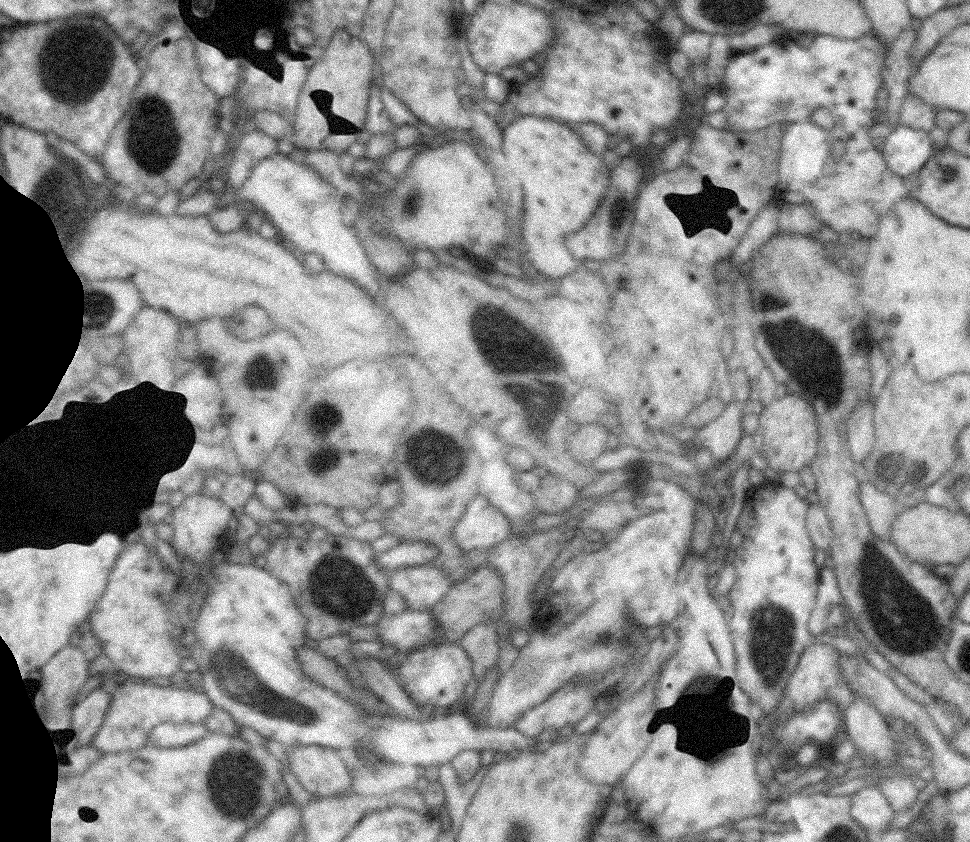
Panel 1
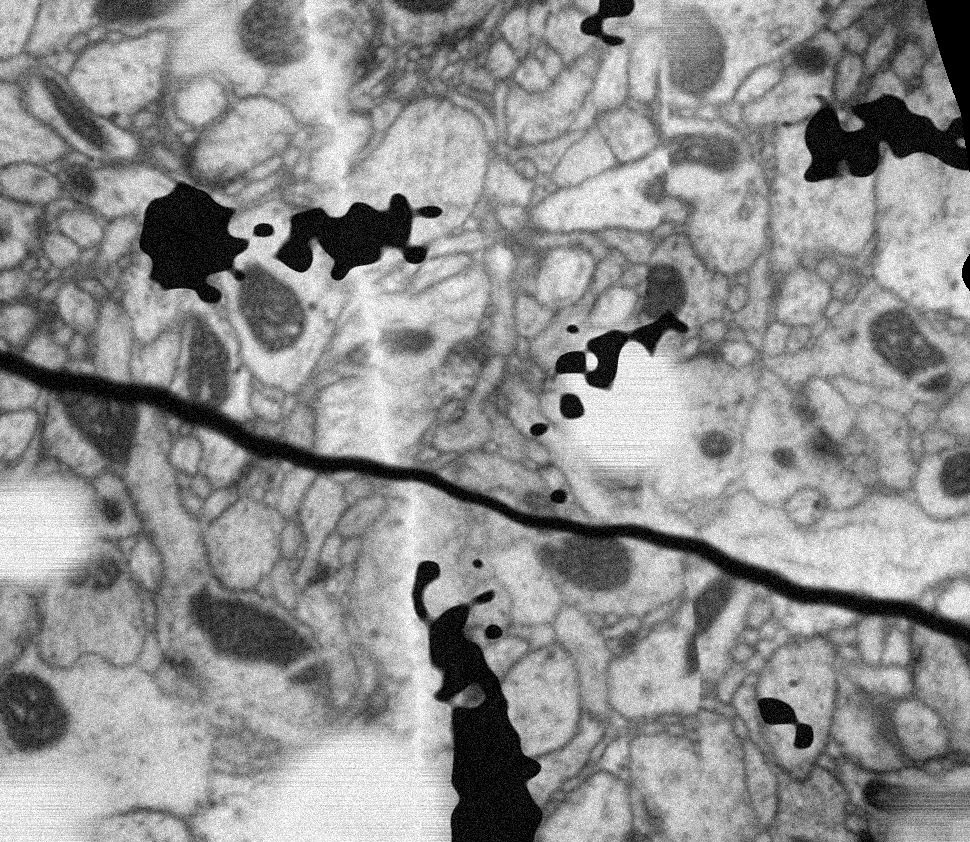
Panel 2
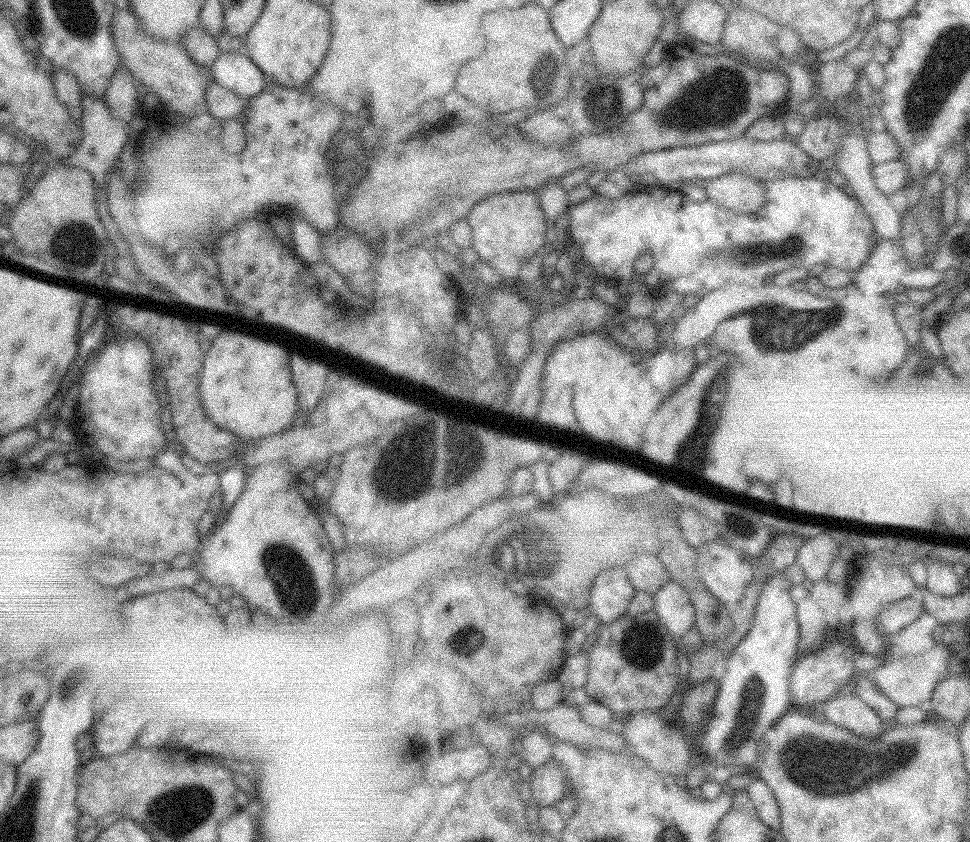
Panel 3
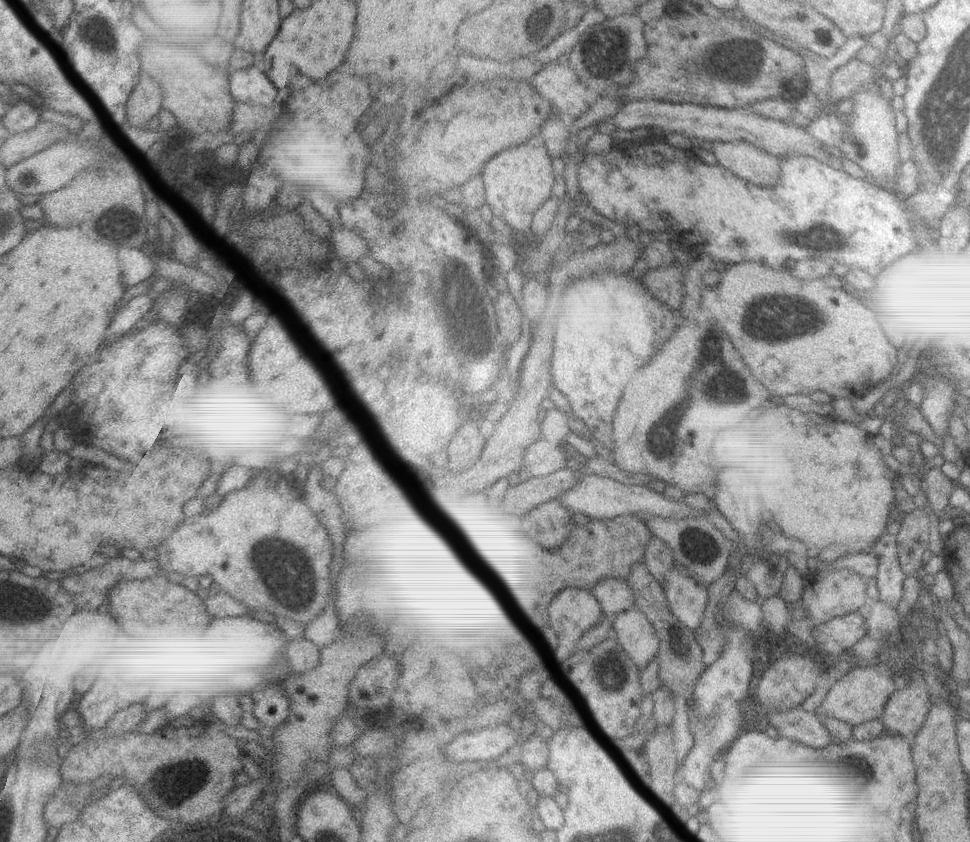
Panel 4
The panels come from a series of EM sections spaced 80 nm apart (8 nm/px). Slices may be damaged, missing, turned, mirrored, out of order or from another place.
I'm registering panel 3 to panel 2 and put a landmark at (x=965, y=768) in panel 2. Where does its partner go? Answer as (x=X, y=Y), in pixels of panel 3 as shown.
(x=69, y=771)

